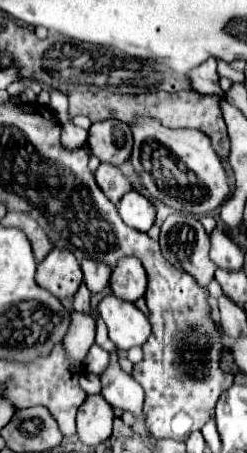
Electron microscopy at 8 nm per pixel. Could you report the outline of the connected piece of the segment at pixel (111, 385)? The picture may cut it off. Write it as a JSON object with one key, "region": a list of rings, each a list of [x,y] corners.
{"region":[[[110,352],[110,364],[100,374],[102,384],[102,396],[106,402],[114,408],[130,410],[136,414],[138,422],[132,426],[134,432],[148,436],[148,430],[144,426],[144,414],[142,414],[142,402],[144,402],[144,390],[142,386],[132,378],[132,374],[126,374],[118,364],[118,354]]]}

